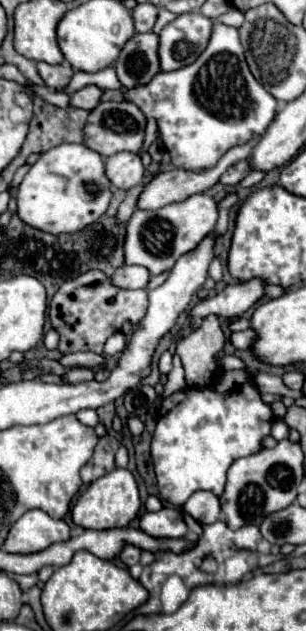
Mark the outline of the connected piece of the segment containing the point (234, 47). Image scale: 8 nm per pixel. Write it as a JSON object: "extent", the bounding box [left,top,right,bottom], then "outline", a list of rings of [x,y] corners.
{"extent":[125,23,279,171],"outline":[[[215,23],[211,31],[211,39],[207,49],[195,59],[195,63],[169,71],[159,73],[151,83],[125,89],[125,101],[135,103],[147,119],[157,121],[159,137],[163,141],[163,149],[171,155],[173,167],[183,167],[185,171],[207,171],[207,167],[215,167],[215,163],[235,145],[247,143],[247,139],[253,139],[255,135],[263,135],[269,123],[275,117],[275,111],[279,107],[277,99],[263,89],[263,85],[251,75],[243,47],[239,41],[239,31],[235,27],[227,27],[223,23]]]}

